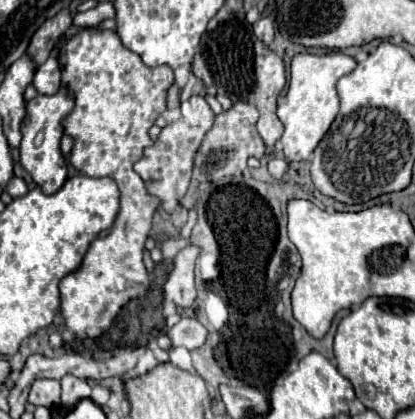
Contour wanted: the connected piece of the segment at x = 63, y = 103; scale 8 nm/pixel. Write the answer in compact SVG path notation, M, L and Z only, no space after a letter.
M61 86L55 96L39 94L27 104L27 116L21 124L23 140L19 146L19 152L21 152L19 162L31 174L31 178L41 186L45 194L57 192L67 180L67 164L59 150L59 140L63 136L61 118L65 118L65 114L69 114L71 110L73 110L73 96L67 92L67 86Z

